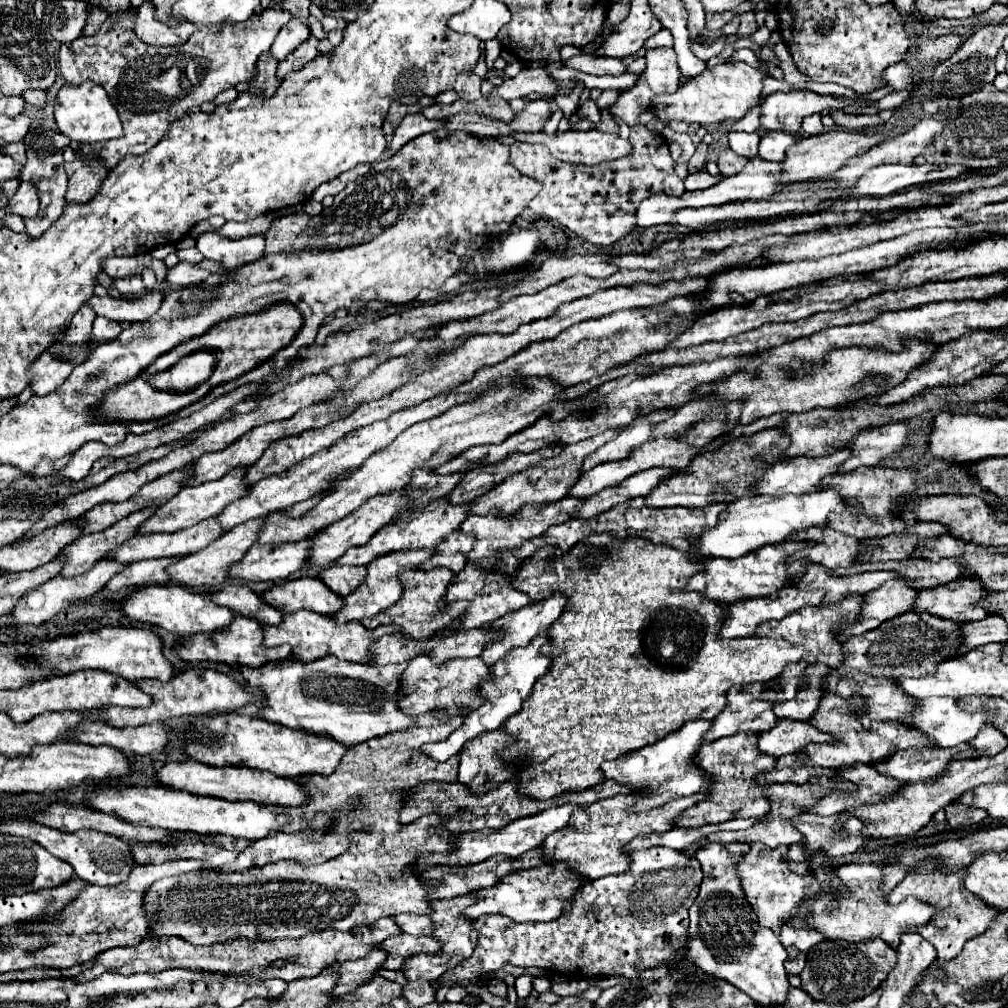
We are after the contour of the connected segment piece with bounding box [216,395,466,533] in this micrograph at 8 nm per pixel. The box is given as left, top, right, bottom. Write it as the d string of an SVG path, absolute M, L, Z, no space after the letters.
M438 395L438 397L430 399L428 403L420 403L416 407L408 407L408 409L398 411L392 417L388 417L386 421L376 421L372 425L360 427L360 429L348 433L338 443L330 445L328 449L318 451L312 457L296 463L294 467L290 467L290 469L286 469L282 473L276 473L276 475L270 475L268 479L260 479L260 483L256 483L250 489L248 495L232 501L230 505L224 507L222 513L216 515L222 533L226 533L232 527L236 527L240 523L246 523L250 519L260 519L260 517L268 515L268 511L288 509L288 507L292 507L298 501L310 499L312 495L316 495L316 491L320 491L320 487L324 487L324 479L328 479L328 475L332 475L332 471L344 471L344 467L358 467L360 463L364 463L364 459L368 459L368 455L372 451L376 451L376 447L384 447L384 443L390 443L396 435L400 435L400 431L408 429L412 423L418 423L418 421L424 421L424 419L430 419L430 417L436 417L436 415L440 415L440 413L448 411L450 407L454 407L458 403L464 403L464 401L466 399L448 399L448 395L446 397Z

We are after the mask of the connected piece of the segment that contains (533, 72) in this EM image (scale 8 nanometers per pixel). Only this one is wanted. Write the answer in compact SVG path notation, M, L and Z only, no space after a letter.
M524 67L516 77L504 79L504 83L500 87L494 87L488 95L484 95L484 99L500 97L500 99L510 101L514 97L524 97L524 95L530 95L530 93L554 97L558 91L560 89L558 89L556 81L544 69Z

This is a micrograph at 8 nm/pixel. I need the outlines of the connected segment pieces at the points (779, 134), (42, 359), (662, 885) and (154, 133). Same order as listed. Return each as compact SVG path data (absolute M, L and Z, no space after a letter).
M772 131L772 133L762 135L758 155L766 161L784 161L786 149L794 143L796 143L794 135L788 135L784 131Z
M40 355L32 365L30 371L34 373L32 377L32 393L34 395L48 395L52 393L60 383L64 383L64 379L72 373L72 365L70 363L62 363L58 359L54 359L52 355Z
M650 847L650 849L644 849L644 851L636 851L632 853L632 867L624 873L624 875L608 875L608 877L600 877L588 885L584 885L576 895L574 895L574 907L570 913L562 915L560 919L556 921L550 921L550 923L516 923L508 917L500 917L500 915L484 915L480 919L476 919L476 931L478 931L478 945L476 945L476 951L472 953L470 959L464 959L462 963L458 963L452 971L446 971L442 977L440 977L440 983L434 983L434 987L438 989L440 985L446 985L446 983L454 983L454 981L472 981L472 979L478 979L482 975L488 975L488 973L494 973L498 969L504 967L504 963L510 963L510 965L518 965L518 967L540 967L548 973L560 973L560 975L570 975L570 977L608 977L608 975L624 975L628 977L630 981L638 981L640 979L640 973L646 971L646 969L654 969L656 965L660 963L676 963L676 961L682 961L686 959L688 955L688 945L686 945L686 939L688 939L688 909L690 905L694 903L696 895L698 895L698 889L700 889L700 883L702 883L702 867L698 863L698 859L694 855L680 855L680 851L672 851L668 847Z
M278 3L270 11L266 9L266 11L254 13L252 19L246 19L244 23L232 23L232 27L224 27L224 31L202 27L200 31L194 31L194 35L186 43L154 47L154 45L142 43L134 35L134 31L124 29L118 23L116 13L112 13L102 23L100 33L96 33L92 37L80 37L80 39L76 39L72 43L62 45L60 51L58 51L58 69L60 69L62 77L64 77L64 81L70 83L70 85L80 85L84 81L92 81L92 83L100 85L108 93L110 101L118 109L118 113L122 117L122 123L124 123L124 137L122 139L104 141L100 145L82 145L84 155L86 153L100 155L100 159L104 159L104 163L108 163L108 169L112 169L126 155L146 153L148 149L152 149L162 139L162 135L170 129L170 125L176 119L180 119L190 107L200 107L204 101L214 101L218 93L222 93L222 91L226 91L230 87L236 87L238 83L252 81L256 77L258 57L272 47L278 31L290 19L292 19L292 13L286 11Z

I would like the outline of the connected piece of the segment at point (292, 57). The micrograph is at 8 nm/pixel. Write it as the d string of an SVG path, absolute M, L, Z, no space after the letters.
M310 37L310 39L304 41L294 53L290 53L288 59L286 59L286 63L282 61L282 63L278 65L278 79L284 81L284 77L286 77L290 71L304 67L308 61L314 61L314 59L318 57L316 45L318 45L318 39L316 39L316 37Z

